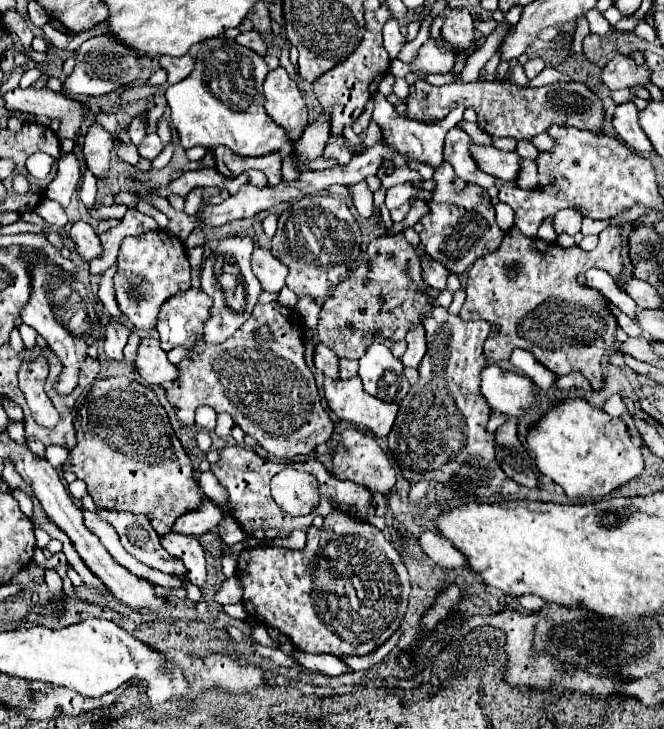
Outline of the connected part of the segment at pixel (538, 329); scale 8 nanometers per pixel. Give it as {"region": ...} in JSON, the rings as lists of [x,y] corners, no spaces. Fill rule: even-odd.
{"region":[[[609,225],[605,231],[601,231],[599,245],[595,247],[595,251],[583,251],[581,247],[565,249],[557,243],[547,243],[539,237],[527,237],[517,227],[511,227],[505,233],[501,247],[489,255],[479,257],[473,263],[473,267],[469,269],[469,279],[467,279],[467,289],[465,289],[467,299],[465,299],[465,305],[461,307],[459,315],[461,315],[461,319],[485,320],[488,323],[499,325],[501,333],[497,337],[488,337],[485,341],[485,357],[488,360],[508,360],[515,347],[529,349],[553,373],[569,375],[571,371],[579,371],[591,381],[595,391],[601,391],[603,389],[603,363],[605,363],[605,357],[609,357],[613,353],[615,331],[619,329],[619,325],[617,325],[617,317],[611,313],[609,303],[603,297],[603,293],[589,285],[581,285],[577,281],[577,275],[585,273],[591,267],[597,267],[597,269],[605,269],[615,281],[621,281],[623,269],[625,269],[621,251],[623,251],[623,227],[621,225]],[[511,263],[517,263],[521,269],[517,279],[509,279],[505,275],[507,267]]]}

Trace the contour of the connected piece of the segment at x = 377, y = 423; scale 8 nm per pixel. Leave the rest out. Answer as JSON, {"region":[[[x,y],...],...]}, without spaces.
{"region":[[[353,377],[353,379],[339,379],[339,381],[333,381],[333,379],[325,379],[325,399],[329,403],[329,409],[337,415],[337,419],[343,419],[343,421],[349,421],[353,425],[359,425],[359,427],[367,427],[375,437],[387,437],[393,423],[395,423],[395,417],[399,413],[399,405],[397,403],[387,403],[383,399],[377,399],[377,397],[371,397],[365,389],[363,389],[363,383],[359,377]]]}

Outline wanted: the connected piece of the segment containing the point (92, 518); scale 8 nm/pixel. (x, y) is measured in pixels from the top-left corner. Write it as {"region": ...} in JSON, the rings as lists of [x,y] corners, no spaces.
{"region":[[[77,504],[77,506],[81,509],[83,517],[85,517],[85,525],[87,525],[87,529],[99,537],[99,541],[107,547],[107,551],[113,555],[113,559],[115,559],[117,563],[121,563],[123,567],[127,567],[129,571],[133,571],[135,575],[145,577],[145,573],[147,573],[147,565],[139,563],[135,557],[131,557],[131,555],[123,549],[117,531],[115,531],[107,521],[99,519],[99,515],[89,513],[89,511],[84,509],[80,504]]]}

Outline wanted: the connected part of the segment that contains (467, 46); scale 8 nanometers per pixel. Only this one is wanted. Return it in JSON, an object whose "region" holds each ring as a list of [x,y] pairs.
{"region":[[[463,7],[451,9],[447,15],[447,21],[441,29],[441,39],[453,47],[453,53],[457,57],[465,53],[465,57],[469,59],[477,51],[473,15]]]}

